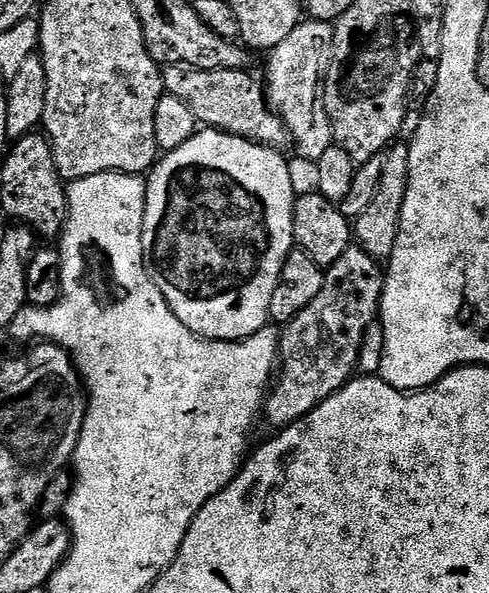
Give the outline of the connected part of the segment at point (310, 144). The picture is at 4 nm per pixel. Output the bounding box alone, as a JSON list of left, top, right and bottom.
[265,20,335,162]

